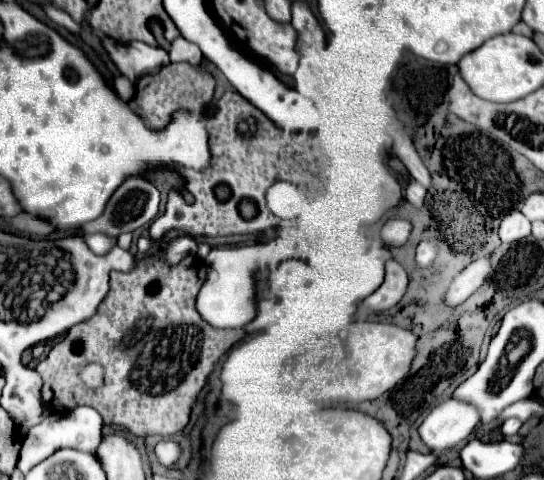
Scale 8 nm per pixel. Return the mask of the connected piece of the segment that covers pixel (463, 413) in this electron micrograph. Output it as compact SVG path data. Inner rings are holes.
M446 400L432 408L432 412L418 426L420 440L432 450L448 450L466 440L478 426L478 410L466 402Z

